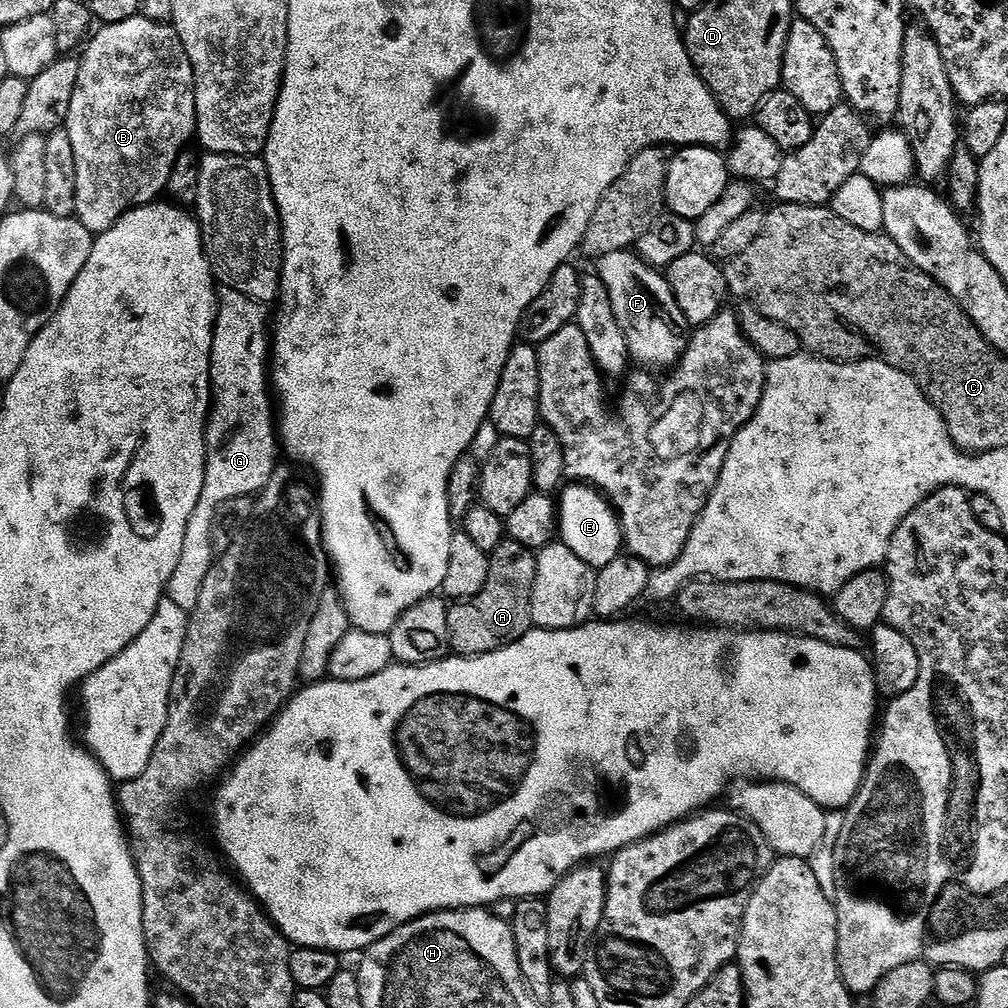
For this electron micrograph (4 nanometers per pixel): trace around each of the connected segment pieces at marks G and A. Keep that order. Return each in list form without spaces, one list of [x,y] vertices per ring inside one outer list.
[[[221,287],[218,292],[218,307],[216,309],[216,325],[212,331],[212,402],[210,405],[210,415],[206,421],[206,443],[208,446],[208,461],[206,462],[206,470],[204,471],[204,485],[202,486],[202,494],[198,498],[198,506],[194,510],[194,514],[188,523],[186,530],[186,538],[184,539],[184,549],[180,555],[180,565],[174,570],[174,574],[170,578],[166,589],[167,599],[174,602],[174,606],[178,606],[183,612],[191,613],[195,608],[198,598],[202,594],[202,582],[206,582],[206,574],[214,563],[214,551],[212,547],[212,533],[216,522],[216,512],[224,503],[230,502],[232,499],[242,498],[243,496],[255,497],[256,492],[260,492],[264,487],[272,484],[272,476],[276,473],[278,461],[276,461],[276,448],[278,452],[278,420],[274,415],[274,396],[270,391],[270,312],[268,312],[263,303],[258,300],[251,300],[246,294],[238,294],[232,288]]]
[[[531,567],[496,568],[486,576],[479,594],[463,602],[453,603],[448,609],[448,643],[451,651],[457,656],[481,656],[523,638],[533,627],[533,579]]]

